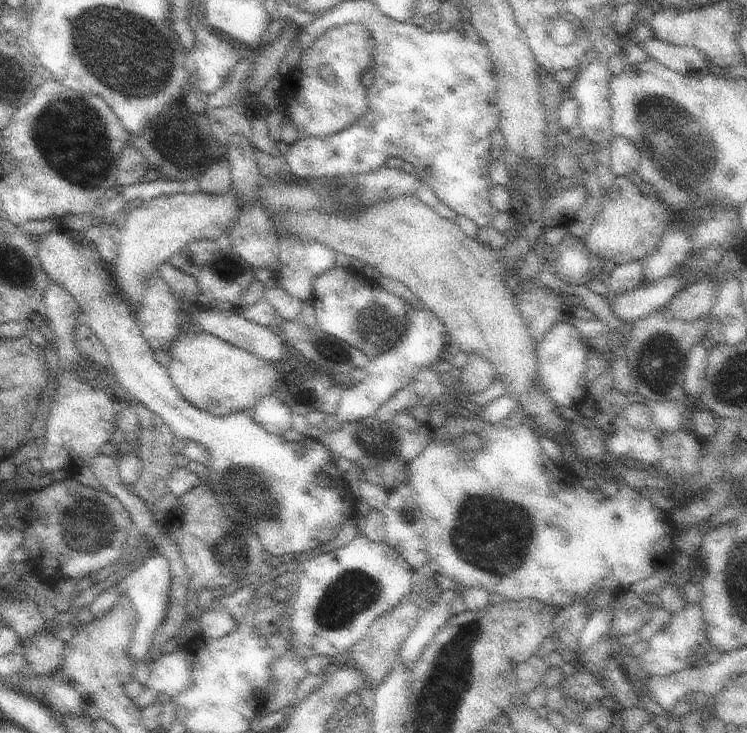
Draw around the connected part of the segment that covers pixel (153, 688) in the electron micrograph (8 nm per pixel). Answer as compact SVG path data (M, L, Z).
M183 646L177 652L161 654L157 658L157 662L153 662L153 666L149 670L151 670L151 676L141 686L141 694L133 698L133 702L139 704L139 708L147 706L149 702L155 702L159 694L163 698L171 700L179 692L189 690L189 686L193 684L191 668L187 664L187 656L185 656Z

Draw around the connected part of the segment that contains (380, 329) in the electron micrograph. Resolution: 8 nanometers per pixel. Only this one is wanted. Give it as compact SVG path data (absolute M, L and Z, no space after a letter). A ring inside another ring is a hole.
M333 266L331 270L313 278L311 306L315 310L315 324L321 328L321 332L361 350L369 362L373 356L377 356L377 352L385 352L385 348L389 348L389 344L401 336L405 316L409 314L409 304L405 300L387 294L373 280L357 274L355 268L339 266Z

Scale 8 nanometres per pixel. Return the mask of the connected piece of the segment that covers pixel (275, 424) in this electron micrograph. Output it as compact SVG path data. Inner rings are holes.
M265 396L255 404L253 420L269 434L283 434L293 428L289 408L275 396Z

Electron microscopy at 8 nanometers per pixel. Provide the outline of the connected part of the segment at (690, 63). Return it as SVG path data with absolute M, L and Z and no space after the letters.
M651 38L649 42L639 44L645 54L651 60L657 60L665 68L681 74L681 76L691 76L691 78L703 78L703 76L717 76L725 78L725 68L719 68L711 60L705 58L701 50L695 46L677 46L677 44L667 44L663 40Z

